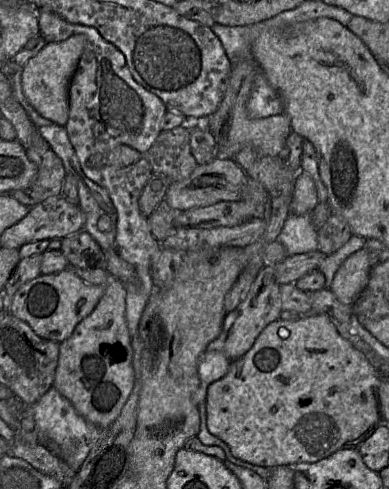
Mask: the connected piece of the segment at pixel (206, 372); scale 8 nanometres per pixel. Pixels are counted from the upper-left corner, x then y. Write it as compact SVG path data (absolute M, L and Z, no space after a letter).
M209 350L202 354L198 365L199 388L193 395L193 402L197 405L205 403L208 386L221 379L229 369L231 360L221 351Z

